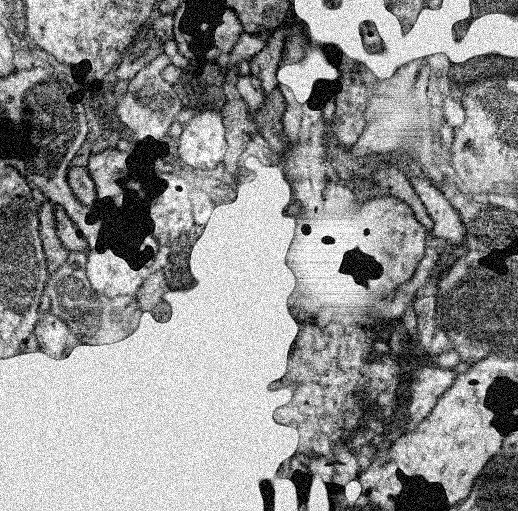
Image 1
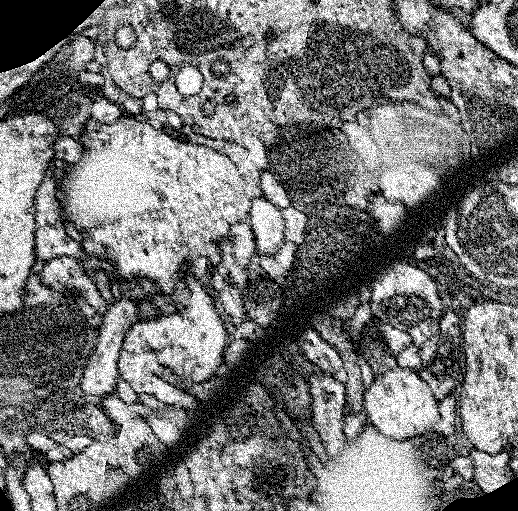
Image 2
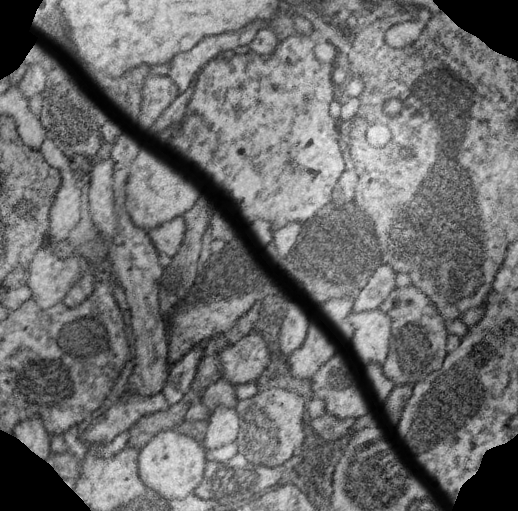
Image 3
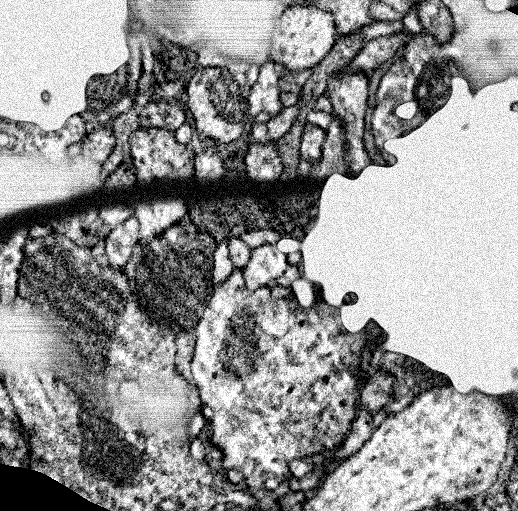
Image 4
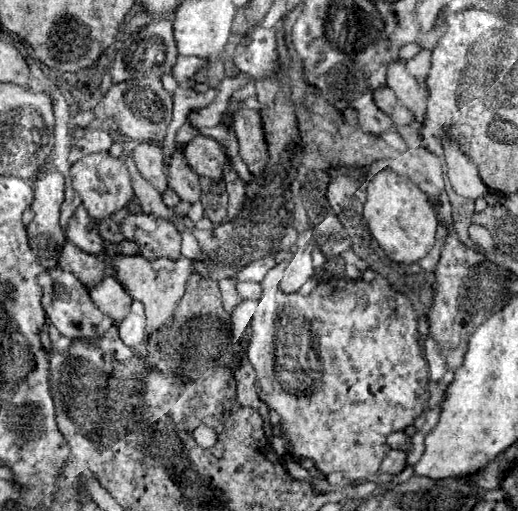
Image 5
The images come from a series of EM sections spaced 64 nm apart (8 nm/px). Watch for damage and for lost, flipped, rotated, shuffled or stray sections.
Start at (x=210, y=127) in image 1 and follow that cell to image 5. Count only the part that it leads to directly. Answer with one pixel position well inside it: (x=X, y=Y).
(x=207, y=157)

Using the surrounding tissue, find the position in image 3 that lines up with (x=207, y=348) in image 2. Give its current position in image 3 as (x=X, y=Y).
(x=166, y=202)

